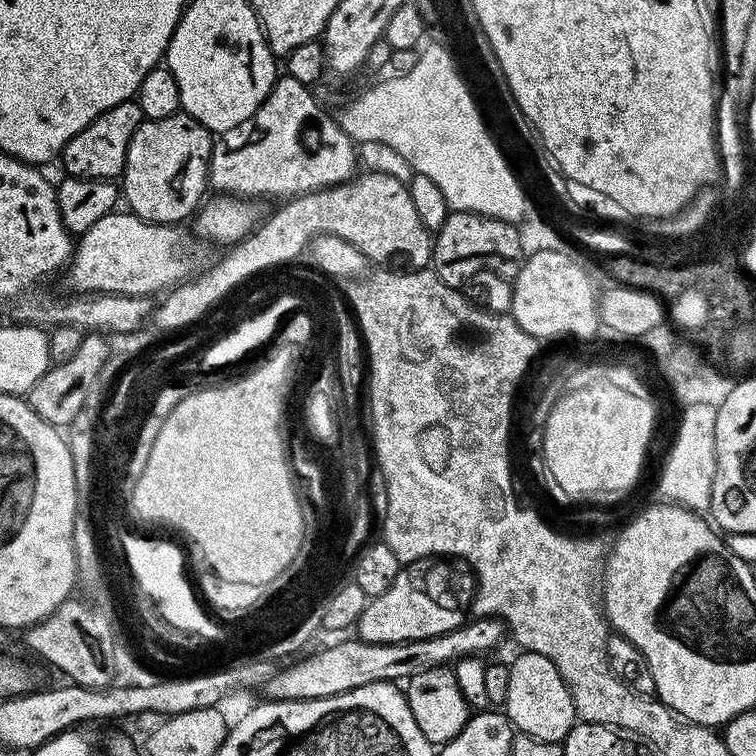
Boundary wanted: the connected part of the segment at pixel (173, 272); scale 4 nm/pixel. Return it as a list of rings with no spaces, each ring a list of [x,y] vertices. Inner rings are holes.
[[[114,210],[98,218],[79,237],[66,269],[68,280],[80,294],[151,297],[152,292],[163,293],[188,280],[200,268],[197,237],[182,229],[171,224],[152,224],[127,210]]]

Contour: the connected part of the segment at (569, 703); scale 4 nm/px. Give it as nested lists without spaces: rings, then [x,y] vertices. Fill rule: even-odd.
[[[521,651],[519,655],[510,664],[510,691],[506,694],[503,711],[517,733],[542,742],[560,744],[578,723],[570,690],[550,658],[526,651]]]

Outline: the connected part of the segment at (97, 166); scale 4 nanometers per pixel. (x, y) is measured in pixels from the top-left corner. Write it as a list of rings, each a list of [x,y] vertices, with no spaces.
[[[135,99],[127,100],[106,110],[81,132],[74,134],[74,138],[70,138],[70,142],[62,153],[65,168],[63,171],[69,176],[81,176],[87,180],[115,181],[124,171],[130,138],[144,119],[142,110]]]

